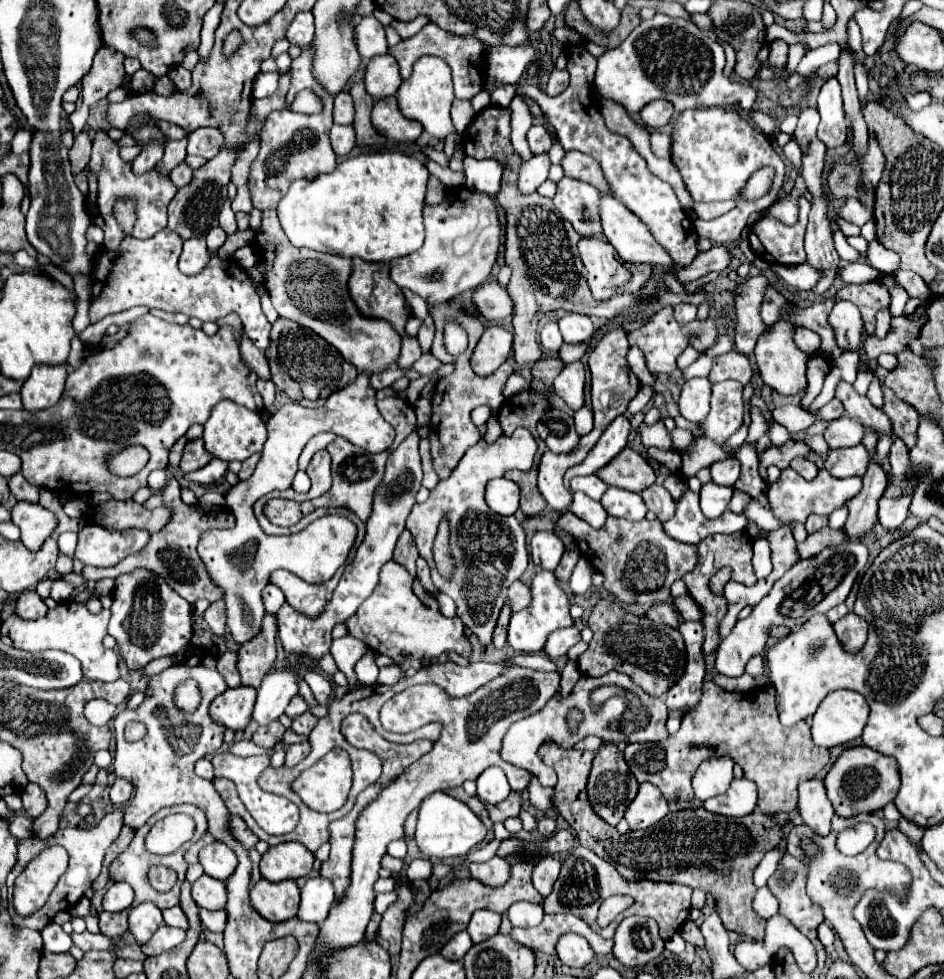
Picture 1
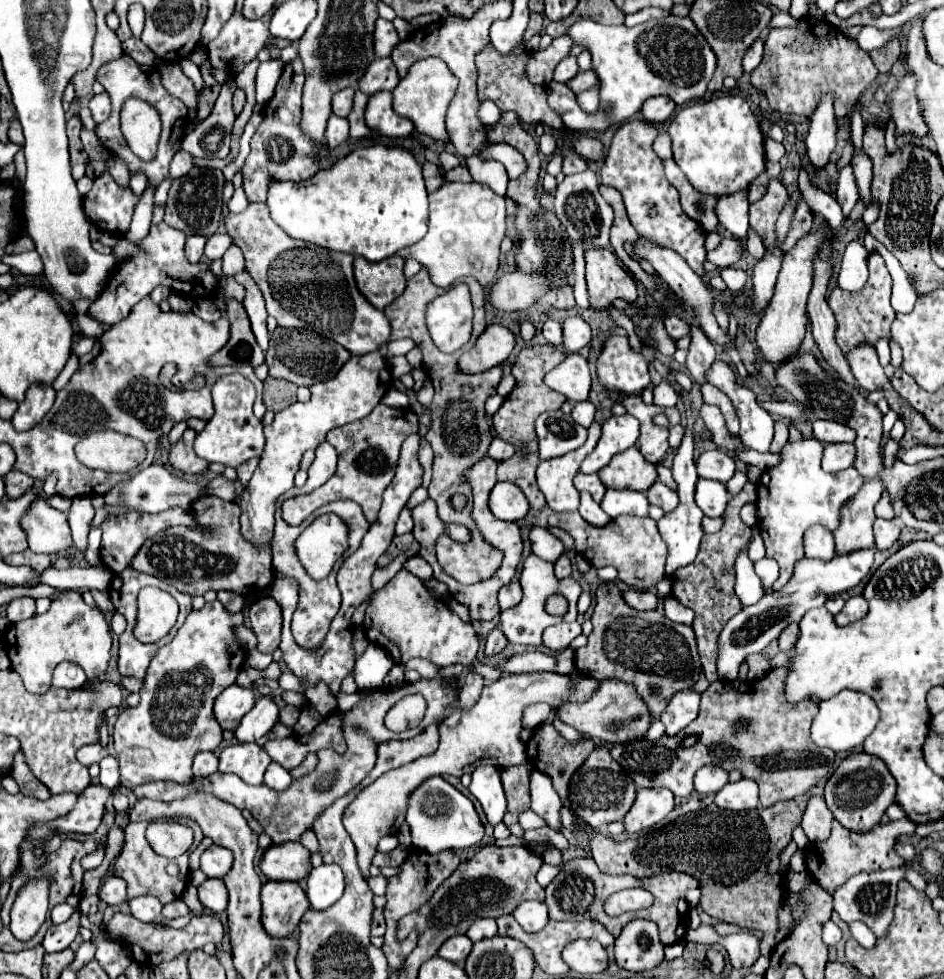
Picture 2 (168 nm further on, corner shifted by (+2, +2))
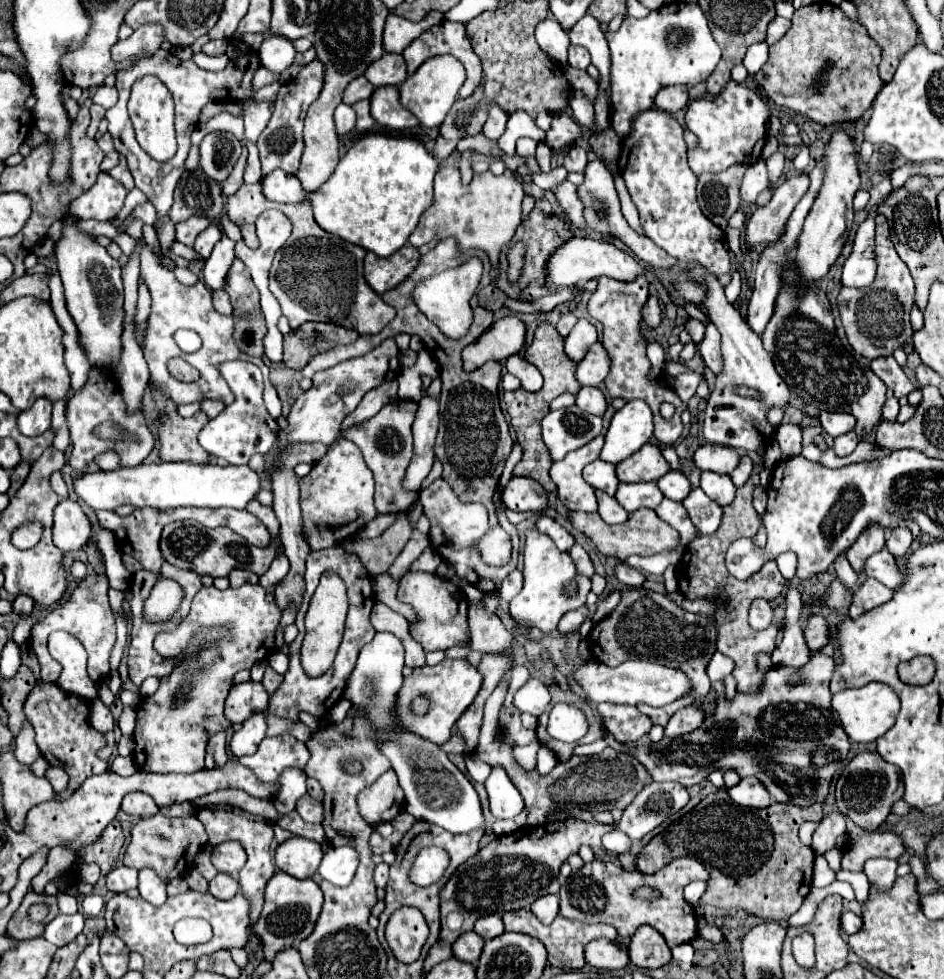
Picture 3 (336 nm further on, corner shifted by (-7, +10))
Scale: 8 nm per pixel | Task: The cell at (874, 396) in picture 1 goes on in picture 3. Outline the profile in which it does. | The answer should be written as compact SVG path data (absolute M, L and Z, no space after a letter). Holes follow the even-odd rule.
M892 396L888 398L885 402L885 407L883 407L883 419L887 419L887 421L895 421L895 417L897 417L897 413L899 413L900 404L897 397Z

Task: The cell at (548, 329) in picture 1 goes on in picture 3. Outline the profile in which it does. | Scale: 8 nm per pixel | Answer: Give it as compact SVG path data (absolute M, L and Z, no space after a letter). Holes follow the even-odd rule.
M567 313L567 315L563 315L563 317L559 319L559 323L557 323L557 331L559 331L563 337L567 337L575 323L577 323L577 317L575 317L573 313Z

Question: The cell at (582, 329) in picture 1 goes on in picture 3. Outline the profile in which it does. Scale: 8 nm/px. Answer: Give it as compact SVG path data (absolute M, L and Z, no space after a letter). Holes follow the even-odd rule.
M579 319L577 325L573 327L573 331L565 339L565 353L573 361L579 361L595 341L597 341L595 325L589 323L587 319Z

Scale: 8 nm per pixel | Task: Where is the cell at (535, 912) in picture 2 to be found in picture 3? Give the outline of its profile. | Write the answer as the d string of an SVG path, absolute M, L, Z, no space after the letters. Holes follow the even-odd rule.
M543 895L539 897L533 905L531 911L535 913L535 917L543 923L543 925L551 925L551 921L557 917L559 913L559 897L557 895Z

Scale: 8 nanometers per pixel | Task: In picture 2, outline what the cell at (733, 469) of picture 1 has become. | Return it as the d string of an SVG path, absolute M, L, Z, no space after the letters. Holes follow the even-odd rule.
M720 449L702 453L696 461L696 469L698 469L698 475L702 479L716 479L716 481L722 481L722 483L726 483L736 471L734 459Z

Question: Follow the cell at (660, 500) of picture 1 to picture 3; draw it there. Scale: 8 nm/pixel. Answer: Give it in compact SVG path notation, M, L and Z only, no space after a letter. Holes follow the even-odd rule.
M669 471L667 475L663 475L657 481L657 485L659 485L661 493L667 499L673 499L673 501L683 501L689 495L689 491L691 491L689 479L683 473L677 473L677 471Z

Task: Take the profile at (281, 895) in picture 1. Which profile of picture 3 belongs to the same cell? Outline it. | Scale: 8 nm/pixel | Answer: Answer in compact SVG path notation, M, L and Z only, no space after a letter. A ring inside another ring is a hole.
M283 871L275 873L265 887L265 905L255 925L255 933L263 941L265 959L271 961L277 951L285 947L295 947L305 937L309 937L319 917L321 905L323 905L323 893L313 879L295 879Z

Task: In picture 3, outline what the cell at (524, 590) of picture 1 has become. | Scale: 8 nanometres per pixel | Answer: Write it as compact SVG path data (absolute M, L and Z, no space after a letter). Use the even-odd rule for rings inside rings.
M515 569L513 573L509 573L501 585L501 597L505 601L511 601L515 595L519 595L523 589L523 573L519 569Z

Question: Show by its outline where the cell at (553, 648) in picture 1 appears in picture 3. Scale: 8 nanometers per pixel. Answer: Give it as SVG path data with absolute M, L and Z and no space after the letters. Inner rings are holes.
M581 607L581 609L577 609L577 611L569 611L569 613L565 613L565 615L561 617L557 629L559 629L561 633L571 633L571 631L575 631L575 629L585 621L585 617L587 617L587 607Z

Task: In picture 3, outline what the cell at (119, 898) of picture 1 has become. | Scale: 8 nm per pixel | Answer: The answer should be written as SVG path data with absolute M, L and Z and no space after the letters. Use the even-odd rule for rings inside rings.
M117 865L107 877L105 877L107 889L113 893L123 893L129 889L137 889L137 869Z

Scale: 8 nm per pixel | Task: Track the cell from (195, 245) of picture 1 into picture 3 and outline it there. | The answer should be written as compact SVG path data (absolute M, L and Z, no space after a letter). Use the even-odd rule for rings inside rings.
M211 223L205 231L201 231L201 233L197 235L197 241L195 241L195 251L197 251L203 259L207 259L207 257L211 255L211 251L213 251L215 243L221 239L221 235L223 235L221 227L219 227L217 223Z

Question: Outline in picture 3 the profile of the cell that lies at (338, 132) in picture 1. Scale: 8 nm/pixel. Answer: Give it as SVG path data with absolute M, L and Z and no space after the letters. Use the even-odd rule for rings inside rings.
M341 103L335 109L335 127L337 127L339 135L345 135L355 127L355 111L353 111L353 107Z

